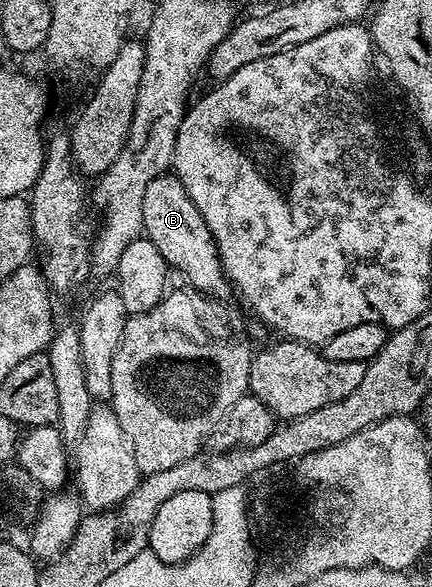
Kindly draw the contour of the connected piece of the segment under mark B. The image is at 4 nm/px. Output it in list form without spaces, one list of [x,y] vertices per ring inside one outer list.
[[[165,172],[148,184],[144,190],[141,216],[145,237],[153,242],[171,269],[182,272],[192,284],[190,286],[202,295],[220,300],[226,298],[232,286],[223,270],[214,238],[199,208],[192,202],[177,176]]]

